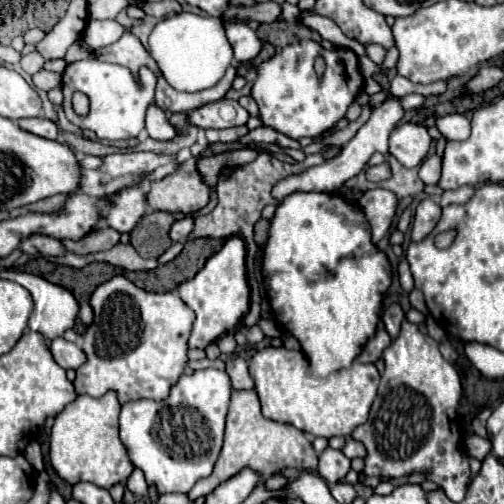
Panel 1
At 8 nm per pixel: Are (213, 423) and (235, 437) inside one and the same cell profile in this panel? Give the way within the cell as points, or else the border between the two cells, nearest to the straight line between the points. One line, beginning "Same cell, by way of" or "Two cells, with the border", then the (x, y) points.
Two cells, with the border (188, 495), (188, 492), (196, 485), (198, 480), (210, 476), (220, 457), (225, 434), (225, 421), (233, 390)

